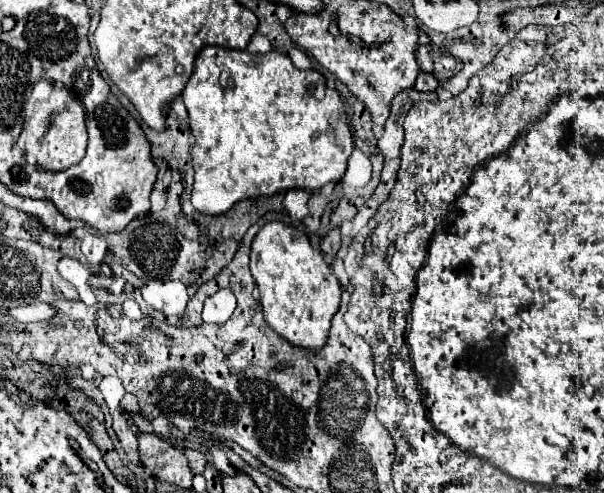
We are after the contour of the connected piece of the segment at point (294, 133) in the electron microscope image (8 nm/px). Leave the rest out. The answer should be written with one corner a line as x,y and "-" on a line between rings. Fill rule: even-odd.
208,46
206,50
202,50
196,58
196,66
194,66
194,74
188,82
188,86
184,88
182,100
188,108
188,116
190,116
190,130
194,134
194,148
192,148
192,160
194,160
194,188
192,188
192,206
200,212
200,214
210,214
210,216
220,216
226,214
236,202
246,200
246,198
258,198
258,196
274,196
278,192
286,192
286,190
308,190
308,192
316,192
322,186
326,186
328,182
332,184
340,184
346,172
346,164
348,158
352,154
352,134
344,122
344,112
342,112
342,104
340,104
340,94
326,86
326,80
320,72
316,70
298,70
292,60
286,54
280,52
268,52
256,58
256,62
252,66
248,66
248,52
246,50
226,50
226,48
216,48
216,46

